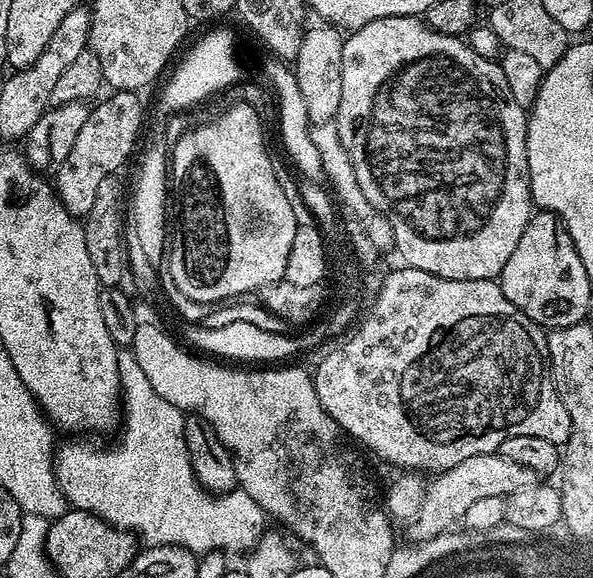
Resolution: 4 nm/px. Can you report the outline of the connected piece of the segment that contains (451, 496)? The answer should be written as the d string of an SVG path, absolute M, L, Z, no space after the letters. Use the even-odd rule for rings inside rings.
M488 452L475 458L466 458L459 462L459 466L451 466L434 480L437 481L426 487L425 497L412 521L414 541L426 541L441 532L450 531L474 502L480 502L482 498L510 496L515 494L515 490L523 490L525 486L538 483L539 476L538 473L527 470L527 466L519 466L519 462L511 462L497 452Z

